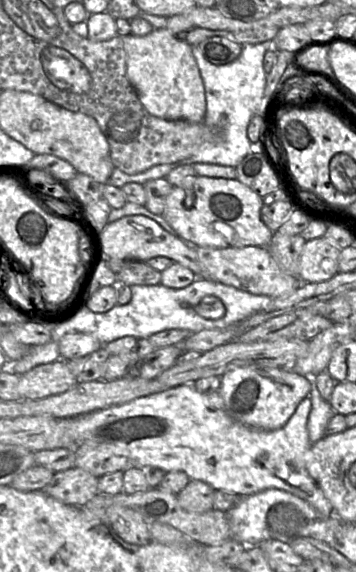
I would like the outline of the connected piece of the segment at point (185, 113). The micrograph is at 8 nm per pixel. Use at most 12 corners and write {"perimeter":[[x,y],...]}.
{"perimeter":[[167,28],[122,36],[147,111],[202,122],[192,46]]}

